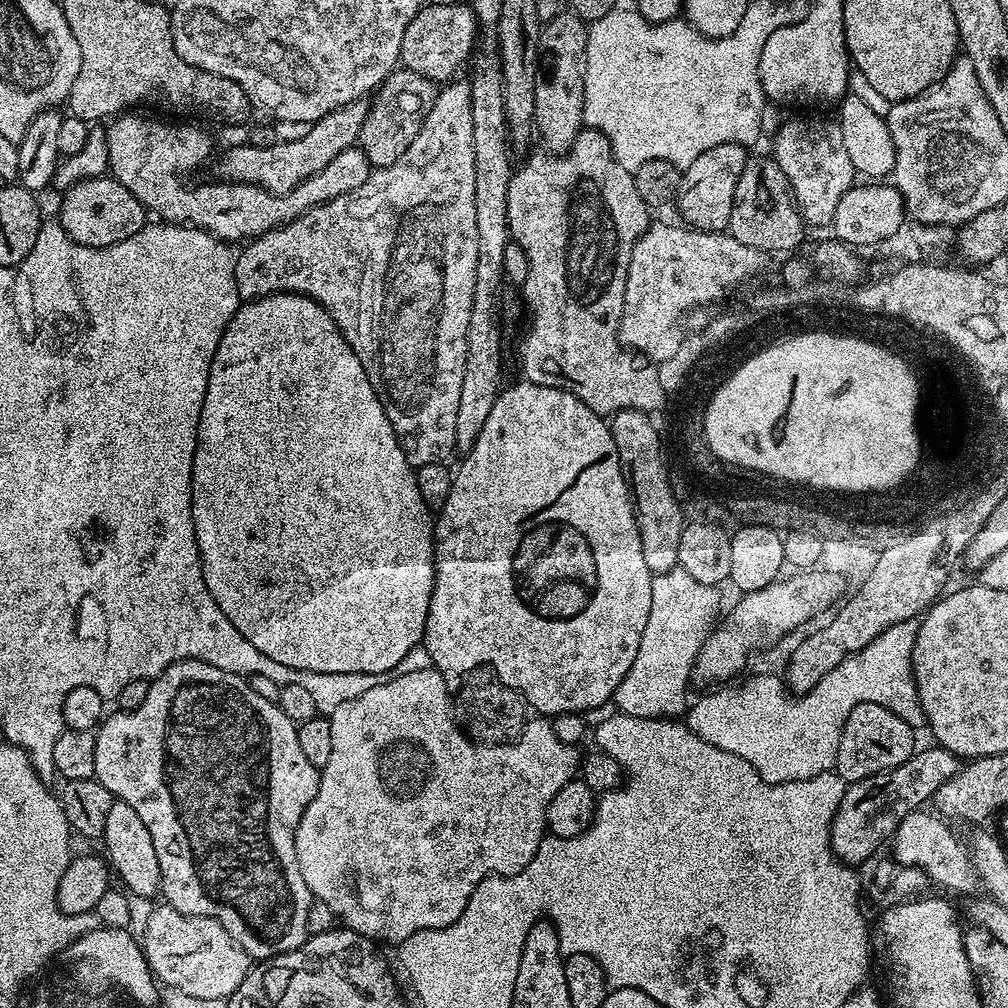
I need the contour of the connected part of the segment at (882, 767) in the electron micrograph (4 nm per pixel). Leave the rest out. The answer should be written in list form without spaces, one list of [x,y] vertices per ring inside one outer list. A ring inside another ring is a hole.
[[[862,702],[850,710],[850,718],[846,718],[844,729],[838,742],[835,771],[846,782],[870,778],[874,774],[882,774],[886,770],[894,770],[902,766],[918,751],[916,745],[917,729],[912,728],[898,714],[886,710],[886,706],[878,706],[874,702]]]

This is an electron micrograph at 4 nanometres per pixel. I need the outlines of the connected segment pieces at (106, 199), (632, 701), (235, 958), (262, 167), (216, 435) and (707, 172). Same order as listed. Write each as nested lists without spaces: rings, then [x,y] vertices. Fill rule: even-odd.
[[[111,174],[71,184],[67,192],[59,197],[60,216],[58,222],[75,244],[91,248],[105,248],[119,240],[138,234],[146,223],[146,209],[143,204],[122,186]]]
[[[679,566],[653,577],[650,615],[637,657],[612,699],[621,715],[676,718],[687,711],[686,684],[691,681],[697,654],[721,611],[720,591],[717,585],[695,581]]]
[[[167,902],[153,907],[150,914],[150,922],[146,922],[142,933],[142,947],[144,956],[148,959],[148,965],[152,968],[153,977],[164,988],[174,988],[182,994],[190,994],[190,998],[202,998],[203,1000],[227,1001],[228,997],[242,986],[242,982],[248,977],[250,971],[250,957],[230,934],[214,918],[205,916],[191,916],[174,910]]]
[[[355,100],[341,108],[335,108],[321,120],[308,127],[306,134],[297,140],[280,140],[272,146],[254,146],[241,142],[237,148],[228,148],[216,164],[221,181],[229,184],[256,184],[276,196],[284,196],[294,190],[306,178],[326,170],[326,166],[342,150],[353,147],[359,141],[360,131],[366,122],[369,105],[364,100]]]
[[[273,292],[271,296],[260,296],[257,300],[241,303],[240,309],[230,318],[222,338],[218,342],[218,350],[210,366],[210,378],[206,386],[206,398],[202,402],[202,414],[196,427],[196,449],[192,463],[192,517],[194,518],[194,534],[196,545],[200,551],[200,565],[204,571],[204,581],[222,614],[234,622],[238,634],[246,638],[256,649],[262,650],[266,658],[274,662],[282,662],[282,666],[290,666],[294,670],[306,670],[318,674],[374,674],[377,678],[392,674],[403,665],[406,654],[410,650],[421,647],[424,638],[426,616],[430,610],[430,600],[434,590],[436,577],[436,533],[434,531],[434,512],[426,506],[422,498],[422,490],[418,490],[416,469],[406,458],[399,438],[394,434],[394,426],[390,418],[386,418],[386,410],[374,390],[370,386],[370,378],[366,378],[366,370],[362,370],[362,362],[358,362],[358,354],[346,342],[344,333],[340,331],[334,318],[317,300],[309,296],[301,296],[298,292]]]
[[[723,144],[713,146],[698,154],[688,168],[683,169],[680,181],[679,219],[687,227],[696,228],[700,232],[722,232],[730,222],[730,210],[734,206],[734,190],[745,164],[750,159],[749,149],[742,144]]]

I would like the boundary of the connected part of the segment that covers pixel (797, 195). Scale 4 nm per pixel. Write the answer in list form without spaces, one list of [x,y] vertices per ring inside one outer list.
[[[785,119],[771,141],[776,164],[786,174],[792,196],[805,225],[816,228],[831,225],[842,196],[854,185],[858,173],[851,165],[842,142],[842,130],[837,121]]]

